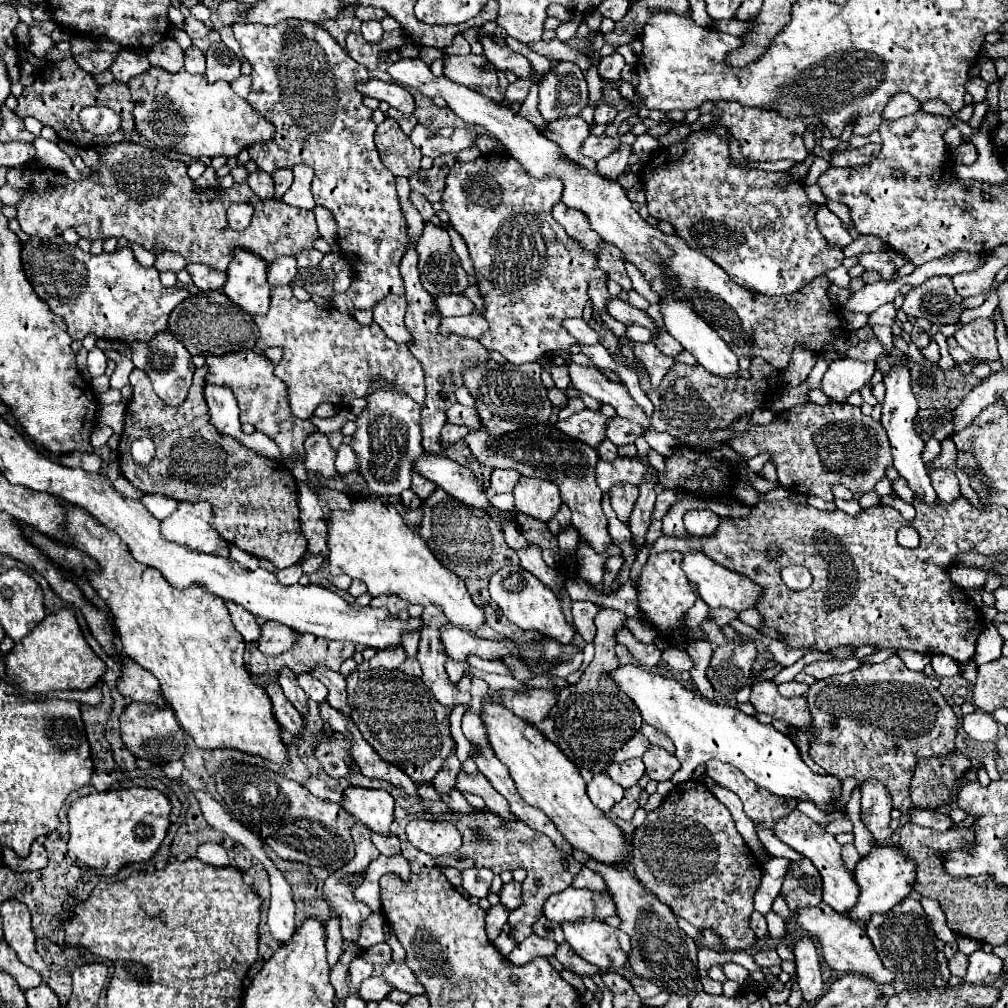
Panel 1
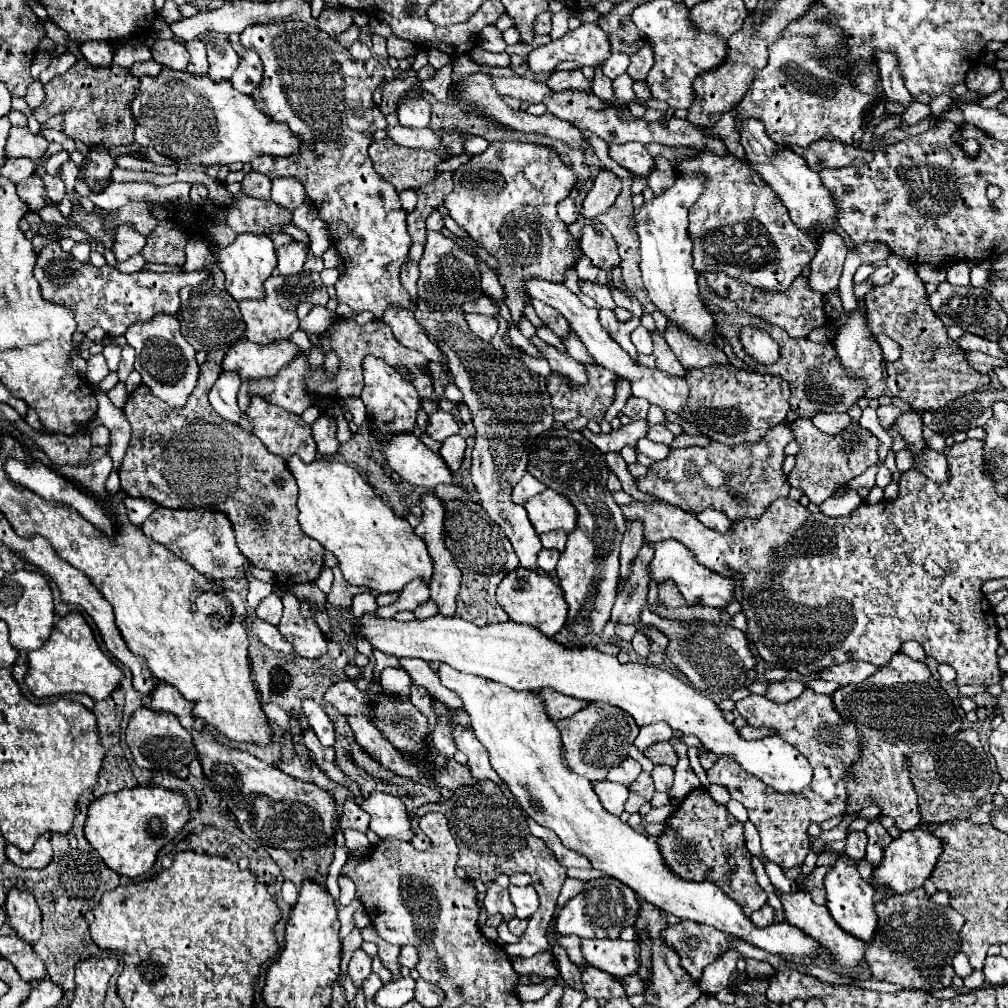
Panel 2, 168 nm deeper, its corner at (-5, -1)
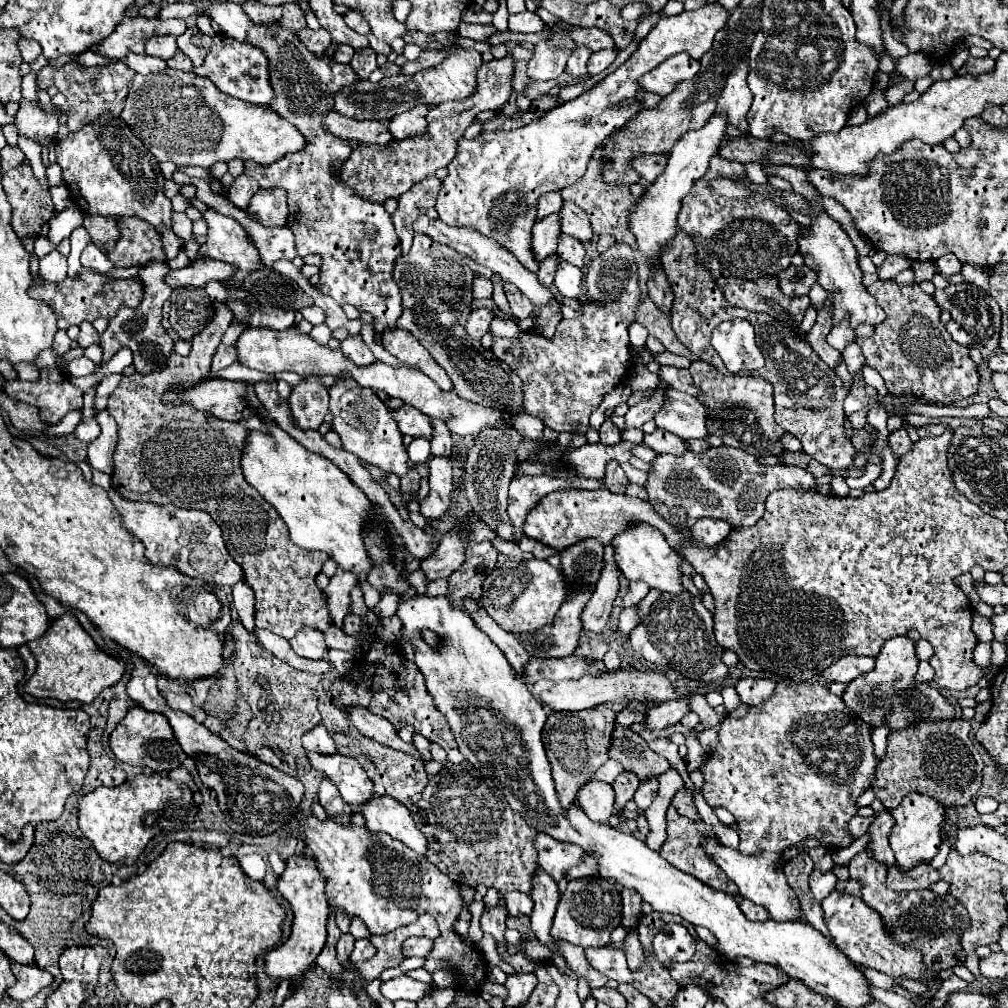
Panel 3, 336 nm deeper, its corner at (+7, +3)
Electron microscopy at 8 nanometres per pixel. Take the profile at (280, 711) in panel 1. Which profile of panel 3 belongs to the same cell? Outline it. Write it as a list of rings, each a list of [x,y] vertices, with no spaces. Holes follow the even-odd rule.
[[[306,752],[306,758],[312,768],[324,772],[326,778],[338,786],[346,804],[358,806],[354,808],[354,812],[358,812],[360,806],[372,798],[372,782],[354,758],[342,754],[318,756],[316,752]]]

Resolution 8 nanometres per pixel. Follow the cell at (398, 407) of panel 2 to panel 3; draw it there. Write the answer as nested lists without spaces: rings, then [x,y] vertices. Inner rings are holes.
[[[348,336],[348,338],[340,344],[340,348],[342,348],[344,356],[346,356],[348,360],[352,360],[354,364],[358,364],[358,366],[366,366],[366,364],[374,364],[374,362],[376,362],[374,354],[372,354],[370,348],[364,344],[362,336]]]

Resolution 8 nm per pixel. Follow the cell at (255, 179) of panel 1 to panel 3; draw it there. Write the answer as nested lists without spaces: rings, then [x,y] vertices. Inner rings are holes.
[[[240,174],[236,176],[236,180],[232,182],[232,186],[228,188],[228,200],[238,206],[238,208],[246,208],[250,198],[258,192],[258,184],[254,184],[252,176]]]

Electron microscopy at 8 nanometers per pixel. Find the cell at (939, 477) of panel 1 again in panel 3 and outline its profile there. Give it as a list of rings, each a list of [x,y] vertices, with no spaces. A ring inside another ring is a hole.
[[[896,430],[896,432],[892,432],[892,434],[888,436],[888,444],[890,444],[890,448],[892,448],[892,452],[894,452],[896,456],[902,456],[902,454],[910,452],[910,448],[914,448],[914,442],[908,438],[906,430]]]

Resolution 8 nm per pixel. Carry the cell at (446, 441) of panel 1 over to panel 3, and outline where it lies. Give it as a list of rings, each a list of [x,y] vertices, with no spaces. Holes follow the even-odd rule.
[[[434,456],[430,460],[430,492],[420,502],[420,514],[426,518],[442,518],[450,510],[452,494],[452,460],[448,456]]]

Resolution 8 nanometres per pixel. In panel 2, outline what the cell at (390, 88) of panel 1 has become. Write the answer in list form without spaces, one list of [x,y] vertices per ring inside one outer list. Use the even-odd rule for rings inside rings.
[[[422,98],[414,102],[402,102],[398,108],[400,126],[406,128],[426,128],[430,124],[430,104]]]

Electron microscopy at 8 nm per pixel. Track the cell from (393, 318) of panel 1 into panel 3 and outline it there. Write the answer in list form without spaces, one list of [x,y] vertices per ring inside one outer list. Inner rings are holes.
[[[386,328],[386,332],[382,332],[382,344],[400,362],[412,364],[420,372],[430,376],[442,390],[452,390],[452,382],[446,372],[434,362],[426,348],[422,348],[422,344],[418,344],[418,340],[410,336],[410,332],[400,328]]]

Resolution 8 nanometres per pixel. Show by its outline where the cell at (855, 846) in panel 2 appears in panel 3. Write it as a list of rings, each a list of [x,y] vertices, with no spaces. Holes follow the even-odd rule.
[[[854,816],[850,822],[848,822],[848,832],[852,836],[852,840],[858,840],[866,830],[868,826],[872,824],[872,818],[862,818],[862,816]]]

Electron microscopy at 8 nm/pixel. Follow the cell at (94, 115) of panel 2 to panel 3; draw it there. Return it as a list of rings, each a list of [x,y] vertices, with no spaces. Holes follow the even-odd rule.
[[[124,60],[114,62],[114,64],[106,64],[106,66],[94,66],[94,68],[86,68],[80,66],[78,62],[66,62],[60,68],[54,66],[46,66],[42,70],[50,70],[50,74],[40,74],[36,84],[40,90],[48,90],[50,86],[56,86],[68,100],[70,108],[68,108],[68,128],[70,132],[76,132],[78,128],[92,124],[94,120],[98,120],[102,114],[110,114],[110,116],[120,116],[122,108],[124,108],[124,100],[128,94],[128,88],[132,84],[134,78],[134,70],[130,70],[126,66]]]

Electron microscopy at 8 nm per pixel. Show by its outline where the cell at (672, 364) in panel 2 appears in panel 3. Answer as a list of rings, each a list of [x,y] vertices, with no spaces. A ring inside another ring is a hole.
[[[660,366],[660,372],[658,372],[660,380],[666,382],[668,386],[676,388],[676,390],[682,390],[686,394],[696,394],[696,386],[692,384],[692,376],[688,370],[680,370],[676,366]]]

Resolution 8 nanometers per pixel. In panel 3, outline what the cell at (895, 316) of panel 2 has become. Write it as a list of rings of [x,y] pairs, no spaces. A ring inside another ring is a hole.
[[[878,280],[878,282],[870,284],[866,290],[878,300],[880,308],[886,312],[886,320],[876,326],[876,332],[870,340],[856,338],[856,344],[864,352],[866,366],[874,368],[884,378],[886,388],[892,396],[906,398],[906,400],[914,400],[914,396],[918,396],[918,400],[928,402],[928,404],[954,404],[954,402],[964,400],[978,392],[980,374],[978,374],[974,360],[970,358],[970,348],[960,346],[946,332],[946,328],[940,322],[940,310],[930,294],[922,292],[918,284],[906,286],[906,290],[904,290],[904,286],[894,280]]]

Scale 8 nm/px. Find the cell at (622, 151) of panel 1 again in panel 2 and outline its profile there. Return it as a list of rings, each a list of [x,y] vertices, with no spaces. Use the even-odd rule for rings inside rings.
[[[602,168],[598,172],[598,176],[592,182],[592,188],[588,190],[586,198],[582,200],[582,214],[588,220],[594,220],[598,214],[606,212],[606,208],[610,208],[616,200],[616,196],[620,194],[620,178],[616,174],[612,174],[612,170]]]

